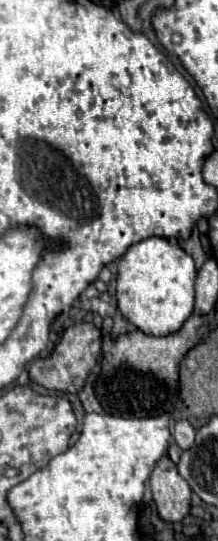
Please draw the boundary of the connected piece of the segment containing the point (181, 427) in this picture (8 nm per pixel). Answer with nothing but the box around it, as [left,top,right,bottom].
[174,420,194,450]

